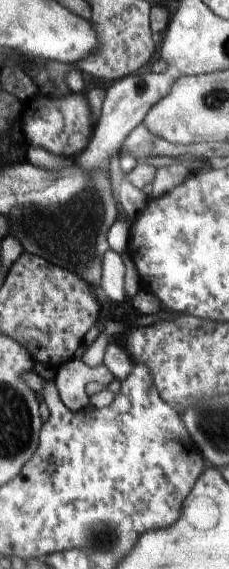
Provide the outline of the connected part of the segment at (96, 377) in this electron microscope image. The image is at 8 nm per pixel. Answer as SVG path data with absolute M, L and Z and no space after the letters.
M73 359L57 368L54 383L57 385L60 401L73 413L90 404L85 388L90 382L108 387L116 378L101 364L90 368L81 359Z

